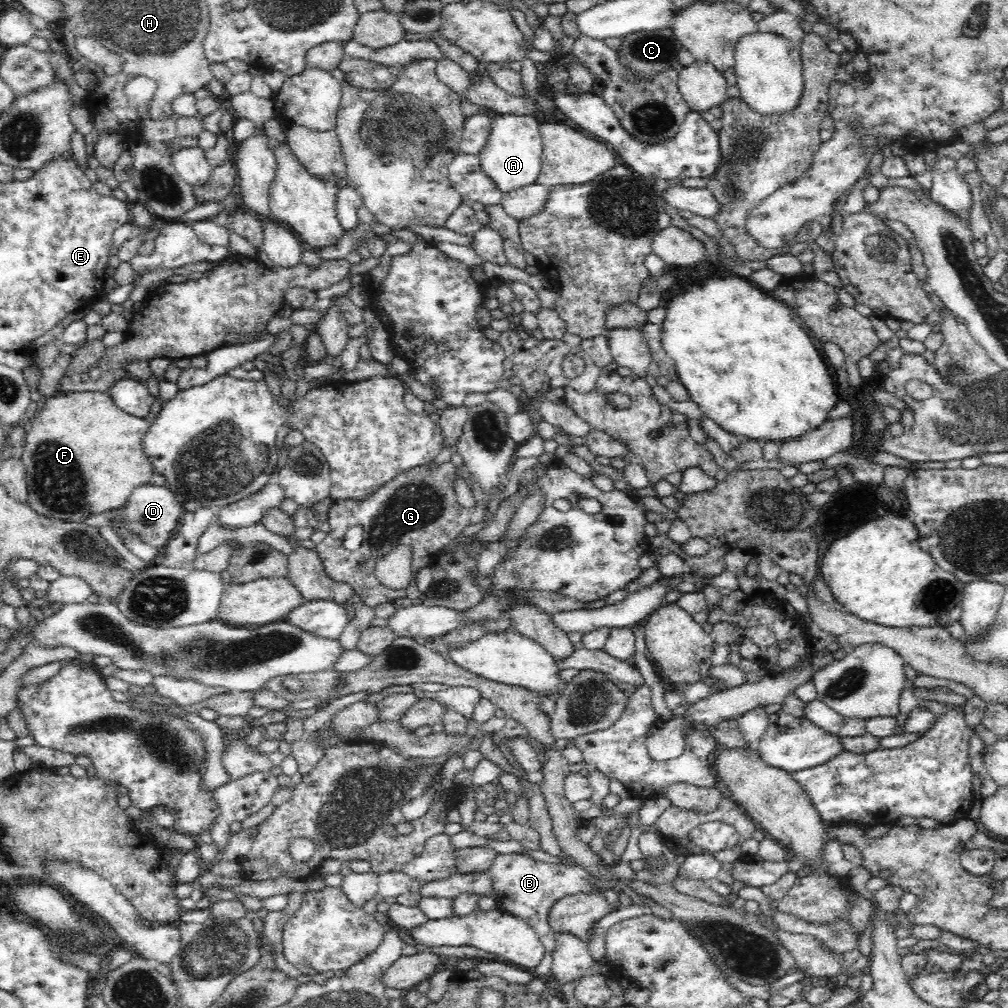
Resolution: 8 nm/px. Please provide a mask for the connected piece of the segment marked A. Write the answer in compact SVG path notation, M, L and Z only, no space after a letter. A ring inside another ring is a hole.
M488 112L488 115L492 118L490 134L485 148L478 154L486 176L494 181L495 188L502 194L535 183L542 164L543 142L539 131L541 123L533 116L494 112Z

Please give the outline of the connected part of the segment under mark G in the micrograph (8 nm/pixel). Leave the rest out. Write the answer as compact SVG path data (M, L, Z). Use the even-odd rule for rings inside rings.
M452 461L442 462L433 469L430 469L430 463L426 463L398 473L364 501L335 501L327 520L332 531L314 549L322 559L328 577L350 585L355 598L372 608L385 602L393 603L399 598L419 598L421 592L416 586L416 575L432 564L430 556L441 552L443 546L456 539L468 526L481 522L487 511L486 505L466 508L456 501L454 484L460 478L460 471ZM356 525L364 527L363 541L356 550L346 549L342 544L344 536L350 527ZM398 545L408 545L412 549L412 578L410 584L400 590L383 586L374 572L376 561Z

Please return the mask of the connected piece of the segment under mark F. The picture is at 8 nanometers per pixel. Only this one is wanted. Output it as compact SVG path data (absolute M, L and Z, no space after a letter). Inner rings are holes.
M79 391L59 393L40 405L27 426L21 460L26 467L27 504L34 512L66 522L83 522L86 515L116 511L127 503L134 489L150 482L154 469L141 452L148 418L138 418L120 410L108 393Z

